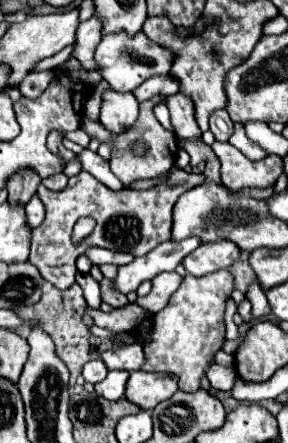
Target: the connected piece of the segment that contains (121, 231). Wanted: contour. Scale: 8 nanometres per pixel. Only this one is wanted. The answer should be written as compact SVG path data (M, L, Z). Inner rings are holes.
M81 170L77 176L69 178L69 184L61 192L53 192L45 188L43 184L37 190L39 200L45 206L45 220L41 226L31 230L31 254L29 262L35 264L41 270L41 276L49 280L55 288L67 290L75 284L77 274L77 258L87 252L87 248L107 248L117 252L129 252L133 256L145 256L151 252L157 244L169 240L171 236L171 210L177 198L201 184L203 174L193 174L185 170L173 170L161 184L149 188L149 190L121 190L113 192L105 188L97 178L93 178L89 172ZM81 216L91 216L97 220L97 226L93 230L93 236L85 240L83 248L77 248L71 244L71 232L75 222Z

